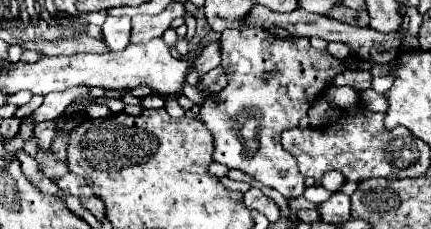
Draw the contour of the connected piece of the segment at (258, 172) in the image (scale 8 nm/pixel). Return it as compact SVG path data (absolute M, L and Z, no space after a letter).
M226 29L220 37L222 67L228 79L228 85L214 97L214 103L204 103L200 107L200 121L208 127L214 137L214 155L216 163L226 165L228 169L238 169L260 181L266 187L280 191L284 197L300 197L304 193L304 177L298 171L296 157L288 151L278 149L280 133L292 127L298 127L298 121L308 113L310 105L320 97L334 81L334 77L346 71L344 61L334 59L326 49L314 49L304 37L278 39L266 29Z

